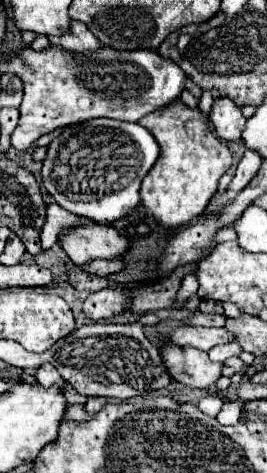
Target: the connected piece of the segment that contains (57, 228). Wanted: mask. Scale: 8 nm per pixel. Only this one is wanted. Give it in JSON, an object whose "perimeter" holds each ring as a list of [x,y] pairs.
{"perimeter":[[[49,200],[47,202],[47,222],[45,222],[43,232],[41,232],[43,248],[49,250],[53,244],[57,244],[59,236],[65,230],[75,228],[75,226],[85,226],[85,224],[91,224],[91,220],[87,220],[83,216],[77,216],[77,214],[71,214],[71,212],[63,210],[57,202]]]}

